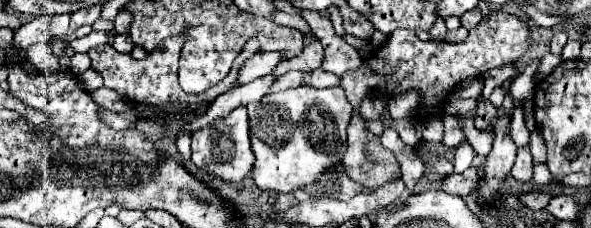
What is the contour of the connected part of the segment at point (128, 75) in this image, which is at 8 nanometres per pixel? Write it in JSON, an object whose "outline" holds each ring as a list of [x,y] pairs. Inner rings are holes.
{"outline":[[[183,32],[165,38],[153,52],[149,52],[143,60],[133,60],[129,54],[121,54],[117,52],[111,44],[101,44],[91,48],[87,54],[91,58],[91,68],[97,70],[103,78],[103,86],[119,92],[121,96],[127,96],[129,100],[135,102],[143,102],[143,104],[153,104],[153,106],[161,106],[161,104],[193,104],[193,102],[209,102],[215,100],[219,94],[223,94],[235,80],[237,80],[237,70],[243,64],[243,60],[247,60],[249,56],[253,56],[255,52],[259,52],[259,42],[255,38],[251,38],[251,42],[245,42],[245,48],[241,50],[241,54],[235,58],[235,64],[231,68],[231,72],[217,82],[211,90],[203,92],[203,94],[183,94],[183,90],[179,90],[179,54],[183,48]]]}

